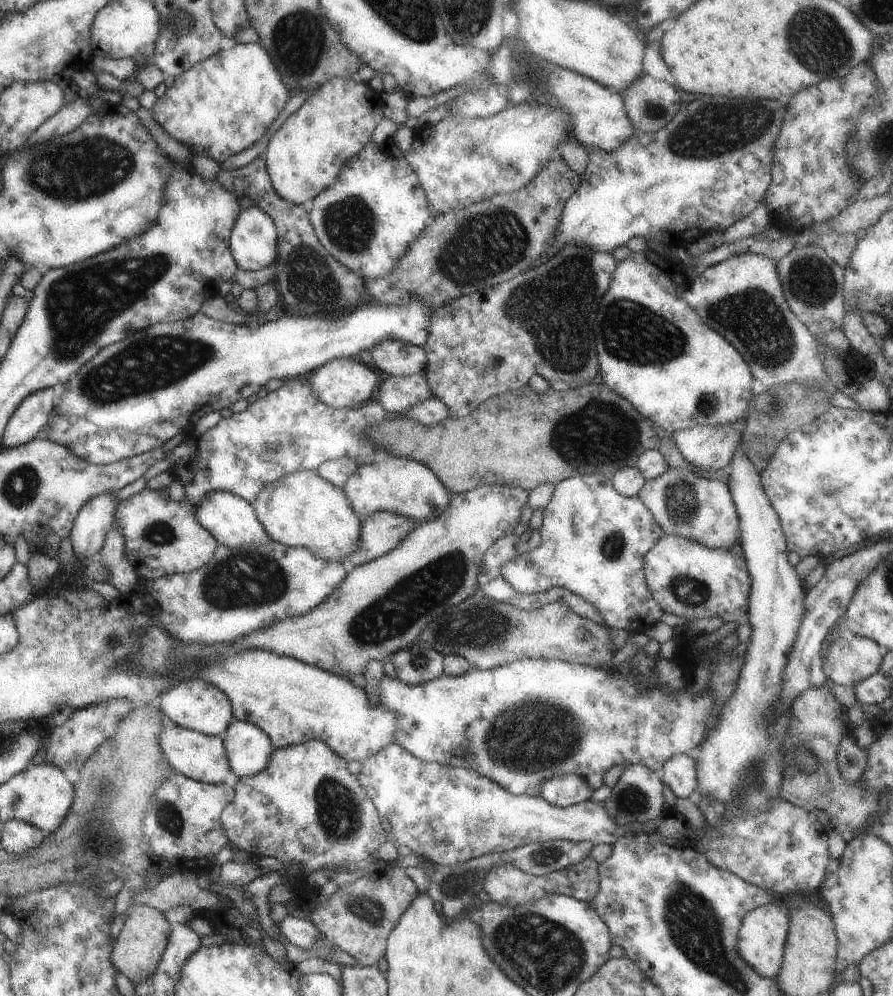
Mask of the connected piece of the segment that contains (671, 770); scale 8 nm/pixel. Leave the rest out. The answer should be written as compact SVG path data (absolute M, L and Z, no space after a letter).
M693 754L672 756L662 766L663 784L678 798L693 798L698 786L698 764Z

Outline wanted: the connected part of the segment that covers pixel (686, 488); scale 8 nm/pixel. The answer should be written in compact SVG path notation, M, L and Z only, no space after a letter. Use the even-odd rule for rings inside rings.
M682 464L682 468L668 466L665 474L642 486L637 498L660 524L663 534L678 534L707 548L730 548L739 542L738 514L729 486L701 479L686 469L686 464Z

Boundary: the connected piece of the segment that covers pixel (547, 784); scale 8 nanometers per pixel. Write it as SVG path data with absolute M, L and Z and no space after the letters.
M572 772L556 774L540 784L538 795L553 806L567 808L589 800L593 796L592 786L582 776Z

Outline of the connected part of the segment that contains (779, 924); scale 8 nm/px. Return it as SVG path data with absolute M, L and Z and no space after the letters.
M766 904L748 912L738 932L738 955L746 964L754 968L754 972L759 976L774 979L778 970L782 968L783 951L789 928L790 916L778 904Z

